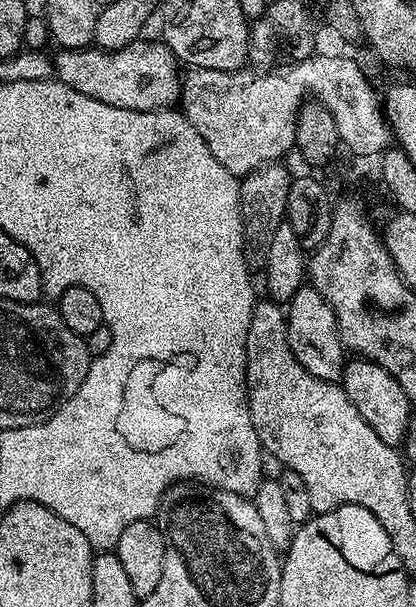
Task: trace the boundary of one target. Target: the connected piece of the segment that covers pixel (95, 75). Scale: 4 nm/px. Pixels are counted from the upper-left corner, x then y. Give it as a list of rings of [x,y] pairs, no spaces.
[[[163,40],[131,41],[126,47],[111,51],[99,47],[87,49],[60,49],[54,57],[54,73],[66,87],[74,91],[82,91],[82,95],[90,95],[90,99],[98,99],[98,103],[110,103],[110,107],[122,107],[130,111],[154,111],[155,109],[171,109],[182,97],[182,69],[170,47]]]

